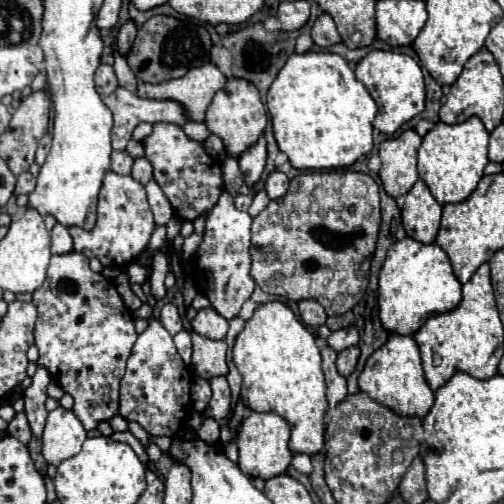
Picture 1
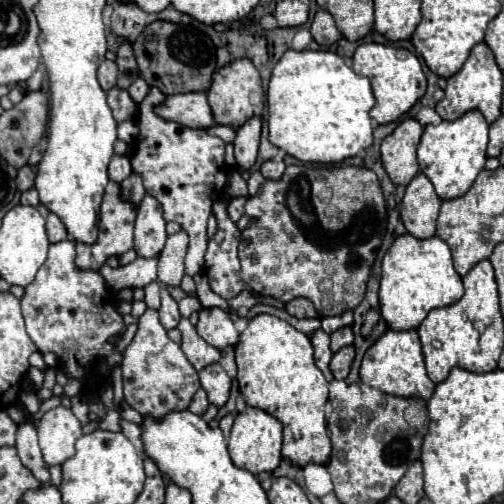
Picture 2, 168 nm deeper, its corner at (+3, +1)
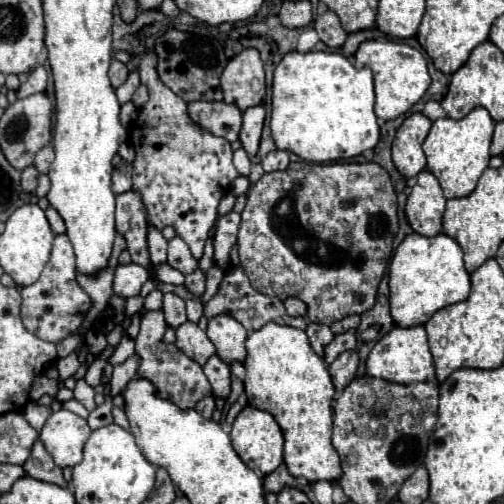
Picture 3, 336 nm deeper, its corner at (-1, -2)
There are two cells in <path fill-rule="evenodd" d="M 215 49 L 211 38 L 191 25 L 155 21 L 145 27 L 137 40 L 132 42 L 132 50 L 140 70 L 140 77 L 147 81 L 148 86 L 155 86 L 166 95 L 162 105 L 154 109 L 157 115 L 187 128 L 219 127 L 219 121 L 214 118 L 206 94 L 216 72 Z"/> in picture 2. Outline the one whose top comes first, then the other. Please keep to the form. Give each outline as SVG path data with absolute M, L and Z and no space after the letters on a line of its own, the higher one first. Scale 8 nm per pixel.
M155 21L132 42L132 50L147 85L159 88L166 97L189 92L208 92L212 84L216 60L216 47L207 34L191 25Z
M206 92L168 96L162 105L155 107L154 112L165 120L177 122L187 128L210 129L220 125L211 111Z

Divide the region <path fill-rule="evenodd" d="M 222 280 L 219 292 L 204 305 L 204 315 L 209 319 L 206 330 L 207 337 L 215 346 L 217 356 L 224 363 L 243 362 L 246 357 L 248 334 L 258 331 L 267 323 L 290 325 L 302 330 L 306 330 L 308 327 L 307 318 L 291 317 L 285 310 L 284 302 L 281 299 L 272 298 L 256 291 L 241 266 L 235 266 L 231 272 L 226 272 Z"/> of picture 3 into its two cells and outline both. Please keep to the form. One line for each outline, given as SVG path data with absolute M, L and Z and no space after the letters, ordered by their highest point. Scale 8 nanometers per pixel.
M235 266L231 272L226 272L222 280L223 282L218 289L219 292L204 305L204 315L207 319L214 318L216 315L231 315L231 318L235 318L245 327L248 334L258 331L263 325L270 322L278 323L278 325L290 325L302 330L306 330L308 327L307 318L291 317L285 310L284 302L281 299L272 298L256 291L241 266Z
M216 315L208 320L206 334L224 363L243 362L248 331L231 315Z

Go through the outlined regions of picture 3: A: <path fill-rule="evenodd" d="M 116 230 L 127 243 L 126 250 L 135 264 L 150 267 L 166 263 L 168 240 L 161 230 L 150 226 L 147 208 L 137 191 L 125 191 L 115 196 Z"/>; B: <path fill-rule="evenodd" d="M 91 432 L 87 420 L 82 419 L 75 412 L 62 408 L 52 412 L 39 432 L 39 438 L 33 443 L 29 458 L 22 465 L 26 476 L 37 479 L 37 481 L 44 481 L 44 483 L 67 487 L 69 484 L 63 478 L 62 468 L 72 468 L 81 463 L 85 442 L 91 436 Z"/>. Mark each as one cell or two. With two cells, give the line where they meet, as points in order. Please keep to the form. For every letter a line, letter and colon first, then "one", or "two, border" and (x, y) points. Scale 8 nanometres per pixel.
A: two, border (149, 225), (146, 233), (146, 244), (149, 260), (152, 263)
B: two, border (38, 439), (42, 442), (44, 449), (51, 458), (61, 468)

